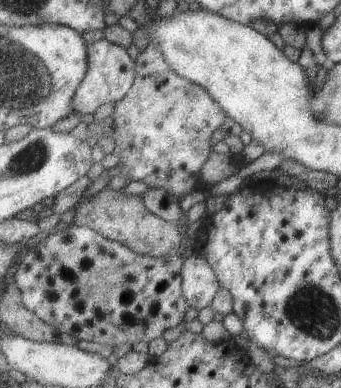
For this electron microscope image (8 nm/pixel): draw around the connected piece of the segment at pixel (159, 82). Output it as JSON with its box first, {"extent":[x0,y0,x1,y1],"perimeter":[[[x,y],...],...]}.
{"extent":[108,42,227,200],"perimeter":[[[148,42],[147,46],[139,51],[134,60],[134,70],[135,78],[131,88],[115,103],[112,113],[115,128],[108,133],[115,142],[114,154],[119,157],[118,164],[121,164],[121,173],[125,180],[139,180],[148,188],[165,189],[180,200],[200,186],[198,177],[201,167],[212,151],[209,138],[227,116],[204,88],[173,72],[161,56],[161,48],[157,48],[157,44],[153,42]]]}

